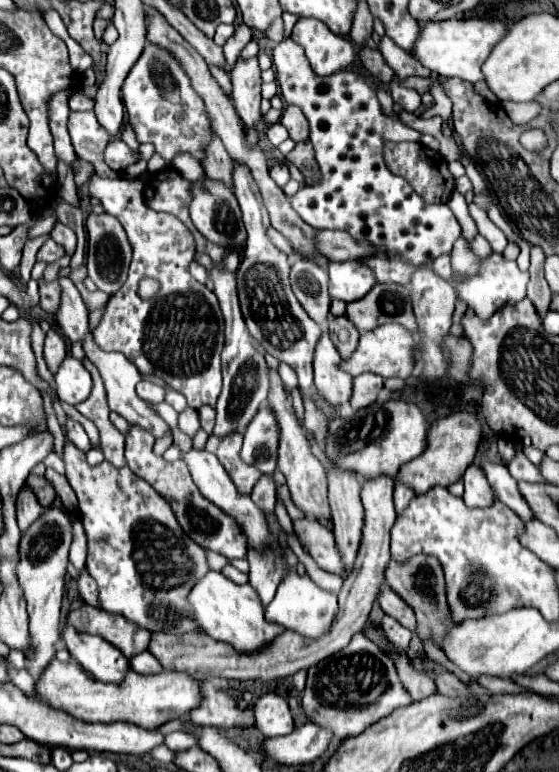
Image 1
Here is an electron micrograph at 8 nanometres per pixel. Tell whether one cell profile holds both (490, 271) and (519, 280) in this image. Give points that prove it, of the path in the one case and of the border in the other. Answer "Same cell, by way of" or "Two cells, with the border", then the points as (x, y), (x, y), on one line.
Same cell, by way of (502, 277)

